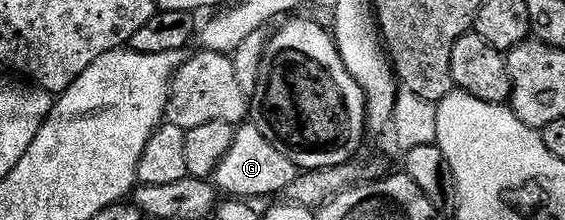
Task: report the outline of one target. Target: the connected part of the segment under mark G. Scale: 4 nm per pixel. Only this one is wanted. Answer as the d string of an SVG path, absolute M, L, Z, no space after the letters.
M252 121L237 127L235 141L231 141L231 149L227 149L227 157L219 161L216 173L211 177L217 184L218 192L229 197L236 197L246 201L258 201L264 195L280 196L289 186L297 180L299 168L279 153L263 133Z

